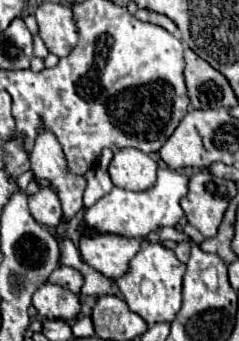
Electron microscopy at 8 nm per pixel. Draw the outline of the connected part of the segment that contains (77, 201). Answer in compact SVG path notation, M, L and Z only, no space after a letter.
M41 126L41 132L35 138L29 158L35 178L47 180L55 188L61 200L63 222L75 218L83 210L85 178L69 172L61 144L49 130L45 130L45 126Z

